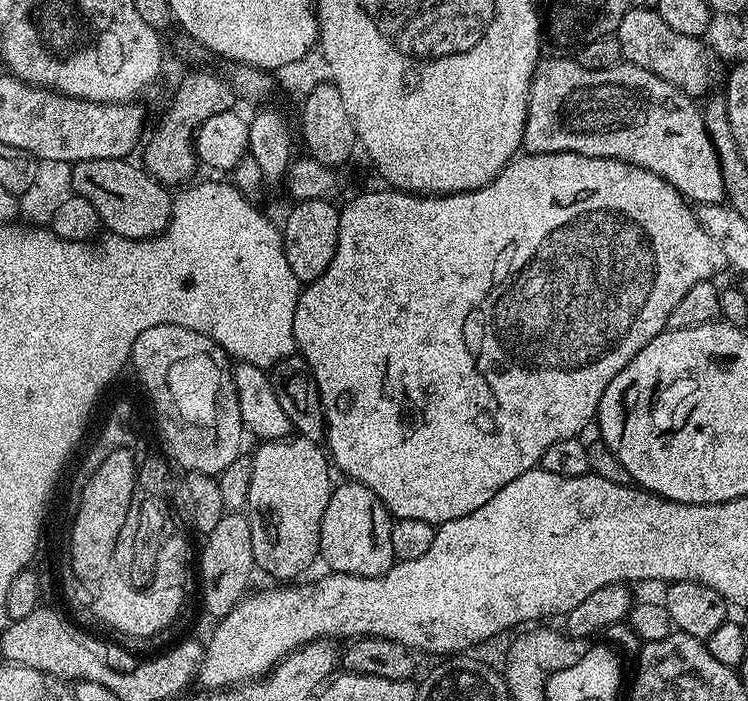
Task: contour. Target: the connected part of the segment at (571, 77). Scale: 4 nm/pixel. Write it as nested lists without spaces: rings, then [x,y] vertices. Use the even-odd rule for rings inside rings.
[[[572,58],[541,59],[528,91],[522,148],[528,154],[573,152],[590,158],[621,160],[645,168],[670,182],[685,200],[696,206],[722,204],[726,200],[722,166],[697,101],[670,82],[627,62],[618,63],[610,70],[586,70]]]

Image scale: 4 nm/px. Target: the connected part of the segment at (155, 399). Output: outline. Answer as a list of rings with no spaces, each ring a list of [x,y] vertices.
[[[150,326],[150,330],[138,334],[134,342],[130,368],[136,371],[141,386],[152,399],[156,424],[160,427],[165,450],[181,464],[181,469],[215,477],[237,460],[241,455],[240,443],[246,437],[246,429],[238,410],[238,394],[232,381],[230,357],[222,345],[213,342],[206,334],[198,334],[182,326]]]

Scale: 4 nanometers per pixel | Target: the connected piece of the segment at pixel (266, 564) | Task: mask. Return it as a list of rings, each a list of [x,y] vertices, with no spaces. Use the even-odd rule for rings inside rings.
[[[296,434],[287,440],[270,440],[259,445],[260,449],[257,450],[253,456],[250,456],[250,463],[252,466],[252,473],[250,474],[250,494],[248,495],[248,502],[246,505],[246,515],[250,522],[250,538],[254,546],[254,562],[259,571],[264,571],[266,575],[273,576],[273,581],[276,582],[292,582],[300,576],[312,563],[317,563],[320,555],[320,527],[322,526],[322,518],[326,514],[326,506],[332,497],[332,489],[334,487],[334,479],[328,473],[330,469],[330,460],[326,455],[325,449],[321,447],[317,441],[306,440],[303,436]]]

